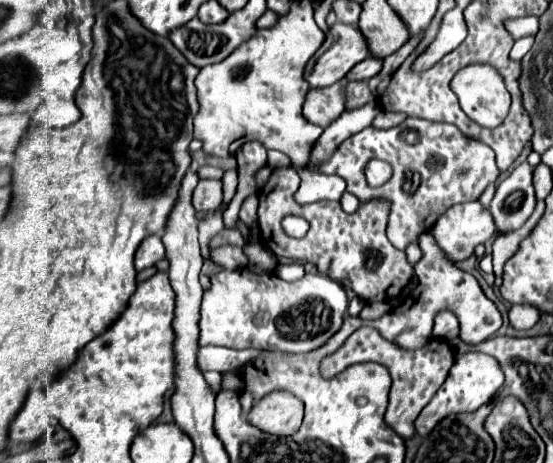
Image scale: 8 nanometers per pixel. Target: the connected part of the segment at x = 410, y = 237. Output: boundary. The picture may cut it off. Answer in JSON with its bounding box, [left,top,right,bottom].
[317,118,499,250]

